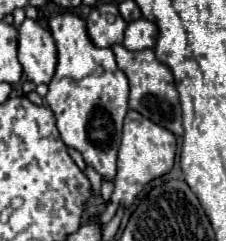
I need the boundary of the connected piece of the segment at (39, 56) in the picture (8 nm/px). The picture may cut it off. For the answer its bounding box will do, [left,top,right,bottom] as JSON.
[18,17,56,85]

